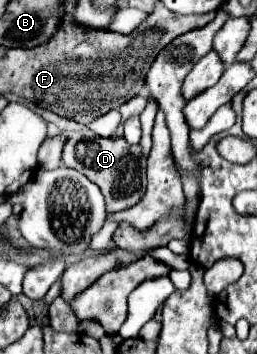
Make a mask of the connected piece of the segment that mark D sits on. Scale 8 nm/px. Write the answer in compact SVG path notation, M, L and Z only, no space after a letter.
M89 127L69 131L65 137L67 139L63 145L63 165L81 171L101 189L109 215L135 205L143 197L147 159L143 155L141 145L127 145L123 137L99 137Z

